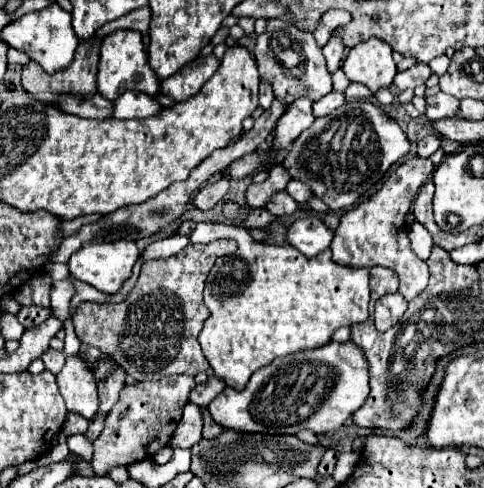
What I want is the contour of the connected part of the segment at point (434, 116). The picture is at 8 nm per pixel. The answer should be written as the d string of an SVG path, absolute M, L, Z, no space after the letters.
M433 94L433 96L427 96L427 110L425 110L425 116L429 120L441 120L441 118L451 118L457 114L457 108L459 108L459 100L457 98L451 98L449 94Z

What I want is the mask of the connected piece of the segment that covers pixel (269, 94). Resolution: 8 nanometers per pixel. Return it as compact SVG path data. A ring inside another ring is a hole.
M261 82L259 84L259 106L263 108L263 110L267 110L269 106L271 106L271 102L273 102L273 90L271 90L271 86L267 84L267 82Z

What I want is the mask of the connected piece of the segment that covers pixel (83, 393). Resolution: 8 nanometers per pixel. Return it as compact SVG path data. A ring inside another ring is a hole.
M83 354L69 356L57 374L57 386L67 402L69 412L77 412L91 420L97 412L97 384L89 360Z

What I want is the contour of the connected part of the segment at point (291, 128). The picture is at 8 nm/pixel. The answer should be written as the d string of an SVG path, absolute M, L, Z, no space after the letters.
M297 98L283 114L283 118L279 118L277 128L275 128L275 138L273 138L273 150L281 152L287 150L291 146L291 142L303 132L307 130L315 116L311 114L311 100L309 98Z

